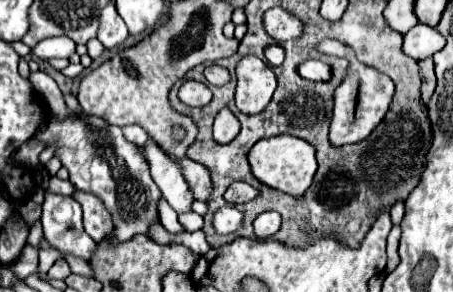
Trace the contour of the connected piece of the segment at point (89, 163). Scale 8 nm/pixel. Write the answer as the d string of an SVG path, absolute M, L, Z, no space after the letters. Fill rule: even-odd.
M51 114L45 116L41 130L35 138L57 146L57 156L69 170L69 182L87 194L97 196L111 214L113 228L103 238L111 246L129 242L133 236L143 234L151 238L151 226L159 222L159 200L161 190L151 178L149 162L143 156L143 148L125 140L119 126L111 126L97 116L71 116L57 122Z

